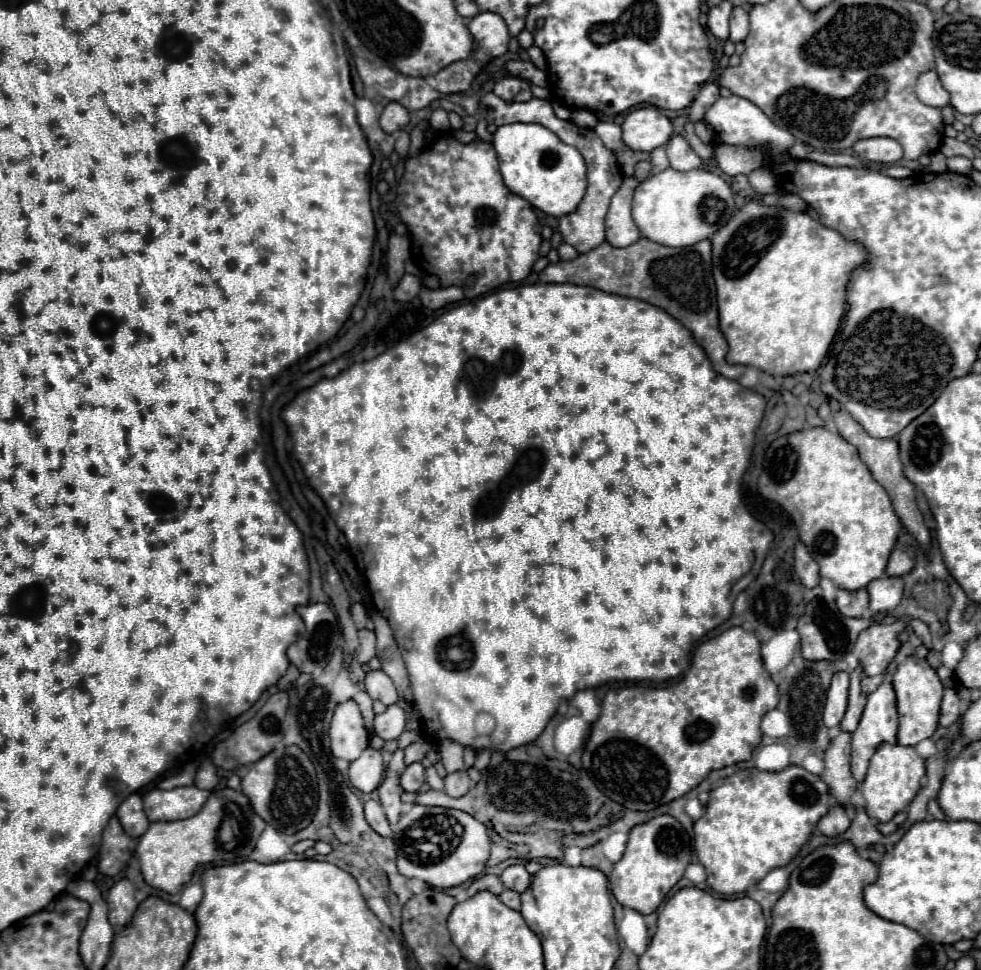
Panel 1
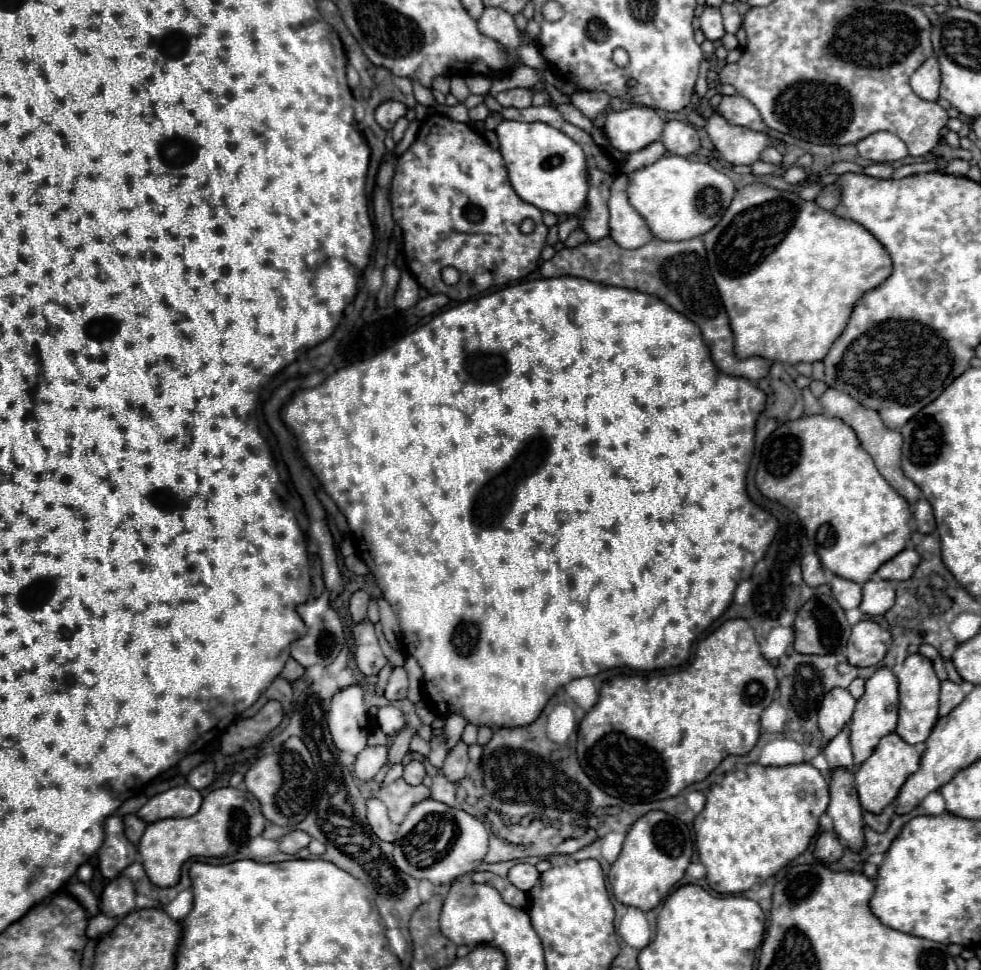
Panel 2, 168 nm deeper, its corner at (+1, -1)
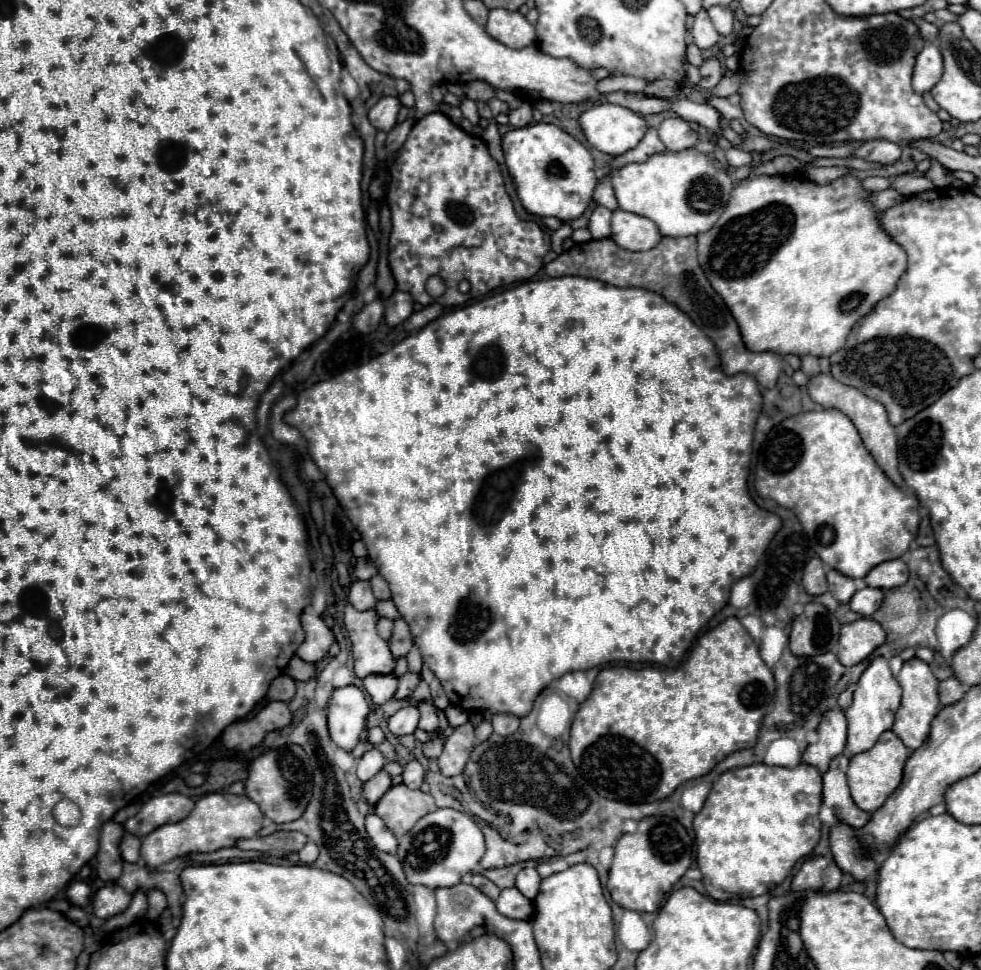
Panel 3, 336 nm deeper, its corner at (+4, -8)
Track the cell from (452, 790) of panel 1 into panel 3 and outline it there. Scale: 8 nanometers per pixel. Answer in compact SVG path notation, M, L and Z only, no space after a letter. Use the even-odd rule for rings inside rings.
M468 724L454 728L452 736L446 740L444 750L438 758L440 772L444 776L458 776L464 770L464 764L470 756L470 750L474 748L474 728Z

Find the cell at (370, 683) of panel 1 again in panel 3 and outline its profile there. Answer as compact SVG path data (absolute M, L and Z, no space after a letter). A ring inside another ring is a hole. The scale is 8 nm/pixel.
M404 674L398 678L398 688L394 692L394 700L404 700L404 698L410 698L418 686L420 678L416 674Z

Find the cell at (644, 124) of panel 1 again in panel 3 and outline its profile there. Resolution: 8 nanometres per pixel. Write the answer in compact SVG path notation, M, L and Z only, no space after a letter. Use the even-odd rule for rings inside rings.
M598 104L580 116L580 124L588 142L610 156L624 154L638 146L648 126L644 118L628 108L614 104Z

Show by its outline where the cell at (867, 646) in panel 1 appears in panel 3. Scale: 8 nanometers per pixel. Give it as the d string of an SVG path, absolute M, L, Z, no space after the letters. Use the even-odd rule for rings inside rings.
M860 618L852 624L844 624L840 630L838 660L844 666L856 666L884 642L886 642L886 632L878 622L870 618Z

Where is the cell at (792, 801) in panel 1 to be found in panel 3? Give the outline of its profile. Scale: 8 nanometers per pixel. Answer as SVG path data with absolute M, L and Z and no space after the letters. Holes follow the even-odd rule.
M752 764L724 772L712 786L704 808L694 816L694 832L698 846L698 868L704 884L736 894L740 898L754 896L758 884L782 884L794 864L808 856L820 840L818 810L822 804L822 776L810 764L796 768L780 768L766 764Z

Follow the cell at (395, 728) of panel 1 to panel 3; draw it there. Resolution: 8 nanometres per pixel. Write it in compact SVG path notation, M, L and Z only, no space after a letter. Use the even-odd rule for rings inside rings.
M406 706L406 708L398 710L396 714L392 714L388 718L388 730L398 738L406 736L406 734L412 734L416 730L416 726L418 726L418 718L420 718L418 708Z

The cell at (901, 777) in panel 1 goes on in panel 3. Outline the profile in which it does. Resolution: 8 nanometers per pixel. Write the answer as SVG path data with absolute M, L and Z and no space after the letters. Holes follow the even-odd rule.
M890 730L878 738L878 742L872 750L852 756L846 776L848 776L848 786L850 786L856 806L864 812L870 812L870 814L874 810L878 810L886 802L886 798L898 788L898 784L902 780L902 770L904 770L904 764L908 758L910 758L910 750Z

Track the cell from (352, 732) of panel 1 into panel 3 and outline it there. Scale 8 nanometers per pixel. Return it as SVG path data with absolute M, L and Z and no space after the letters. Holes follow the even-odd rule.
M346 686L334 690L328 706L328 732L332 742L342 750L352 752L366 728L368 712L370 706L360 688Z

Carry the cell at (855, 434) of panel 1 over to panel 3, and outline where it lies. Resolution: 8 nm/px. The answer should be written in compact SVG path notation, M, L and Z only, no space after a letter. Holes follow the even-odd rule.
M818 374L818 376L810 378L810 382L808 382L808 394L810 394L810 398L812 398L816 404L820 404L822 408L838 408L842 414L846 414L846 416L852 420L852 424L858 428L866 450L874 456L874 460L876 460L876 464L882 468L882 472L884 472L898 488L904 486L904 480L902 480L902 476L900 476L900 472L898 472L898 438L896 438L894 428L892 428L890 422L888 422L886 408L884 408L880 402L876 402L876 400L864 396L864 394L862 394L860 390L856 390L856 388L850 388L850 386L840 384L840 382L834 380L830 374Z

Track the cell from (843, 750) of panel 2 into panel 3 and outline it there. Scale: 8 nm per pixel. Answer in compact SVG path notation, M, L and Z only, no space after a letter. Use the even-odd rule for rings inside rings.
M846 752L832 758L830 768L826 770L826 774L822 774L824 778L822 802L834 810L838 820L850 824L852 828L862 828L870 820L870 814L860 810L850 796L850 790L846 784L848 762L850 762L850 756Z

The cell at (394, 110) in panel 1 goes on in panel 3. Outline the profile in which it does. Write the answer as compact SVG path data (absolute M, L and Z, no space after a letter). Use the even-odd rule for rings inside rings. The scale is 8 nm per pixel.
M384 96L380 98L380 102L368 112L368 120L374 128L378 130L384 130L384 132L390 132L394 126L396 126L396 116L400 112L402 104L398 98L394 96Z

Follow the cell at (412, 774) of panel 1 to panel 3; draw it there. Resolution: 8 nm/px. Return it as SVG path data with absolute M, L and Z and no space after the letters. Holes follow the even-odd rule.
M406 764L404 766L404 784L422 784L422 766L416 764Z

